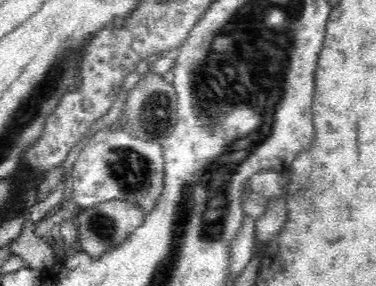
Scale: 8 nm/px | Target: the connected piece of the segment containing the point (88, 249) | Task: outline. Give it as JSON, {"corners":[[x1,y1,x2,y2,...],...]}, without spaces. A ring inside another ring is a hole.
{"corners":[[112,199,80,210,75,217,78,225,77,249,95,259,100,258,108,249,125,242,129,234,142,224,144,215,138,203,130,203,124,199]]}

